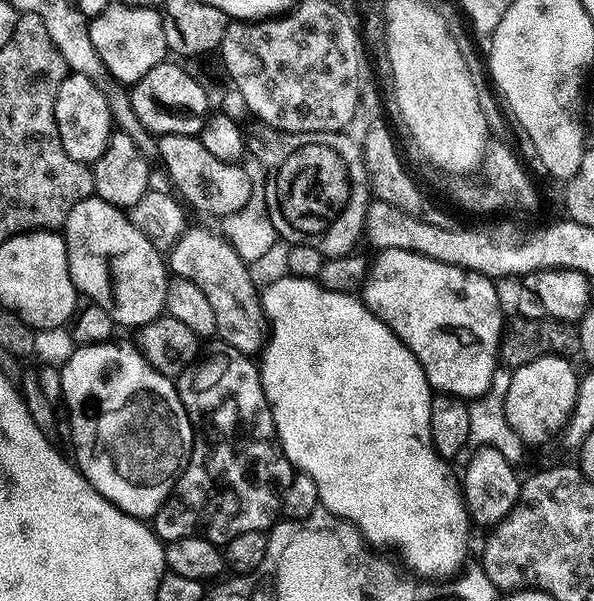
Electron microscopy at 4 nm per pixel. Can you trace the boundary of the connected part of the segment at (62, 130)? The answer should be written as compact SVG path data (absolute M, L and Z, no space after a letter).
M72 72L58 86L58 98L54 106L54 118L58 122L58 134L62 138L62 146L70 158L86 165L95 164L108 145L114 131L112 111L108 105L108 99L102 94L102 90L86 74Z

